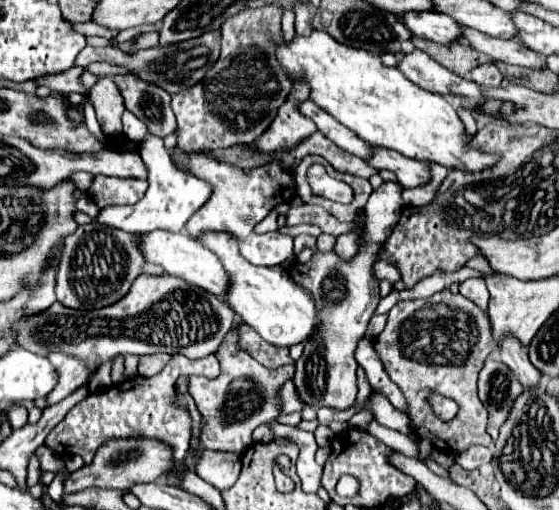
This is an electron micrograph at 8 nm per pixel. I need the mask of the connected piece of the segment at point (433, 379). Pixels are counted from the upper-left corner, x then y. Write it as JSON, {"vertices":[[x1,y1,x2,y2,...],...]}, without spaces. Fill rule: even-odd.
{"vertices":[[443,289,427,299,417,299,417,301,399,301,393,305,393,309,389,311,389,319,387,319,387,327,381,331,379,337,375,337,375,351,389,375,389,379,401,389,401,393,407,399,407,417,411,421,413,431,423,437,429,439,433,447,437,447,439,451,451,451,451,453,463,453,467,451,471,445,487,445,491,443,489,433,485,431,487,425,487,409,485,405,479,401,477,395,477,375,483,367,483,361,487,359,487,355,491,353,491,325,489,325,489,317,469,299,465,299,461,293,451,293,449,289],[429,391,437,391,445,397,451,397,459,403,459,413,453,421,441,421,439,417,433,415,429,403,427,403,427,393]]}

